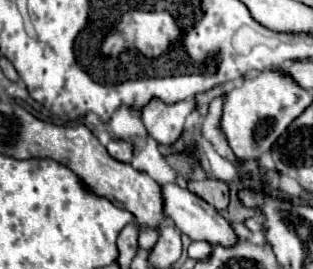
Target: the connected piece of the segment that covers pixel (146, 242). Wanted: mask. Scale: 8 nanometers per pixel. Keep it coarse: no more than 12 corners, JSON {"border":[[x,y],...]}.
{"border":[[143,228],[139,246],[151,250],[157,244],[159,230]]}

